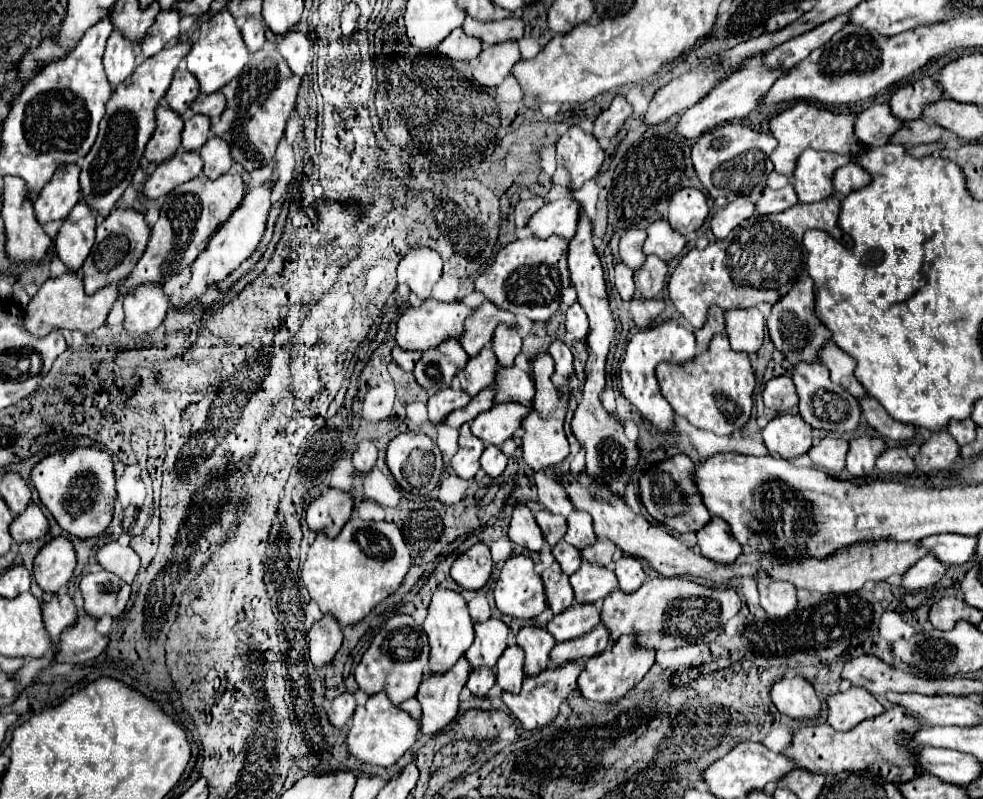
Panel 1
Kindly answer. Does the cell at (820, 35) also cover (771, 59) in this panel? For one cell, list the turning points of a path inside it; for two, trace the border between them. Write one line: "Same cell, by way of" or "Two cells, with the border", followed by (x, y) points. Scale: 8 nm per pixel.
Same cell, by way of (792, 44)

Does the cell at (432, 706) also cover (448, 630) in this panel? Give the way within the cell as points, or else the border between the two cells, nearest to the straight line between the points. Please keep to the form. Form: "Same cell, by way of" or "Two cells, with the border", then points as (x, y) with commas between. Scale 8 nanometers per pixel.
Two cells, with the border (427, 673), (447, 673), (447, 671), (449, 671), (451, 667), (454, 667), (457, 664), (457, 661), (459, 661), (461, 657), (465, 656)

